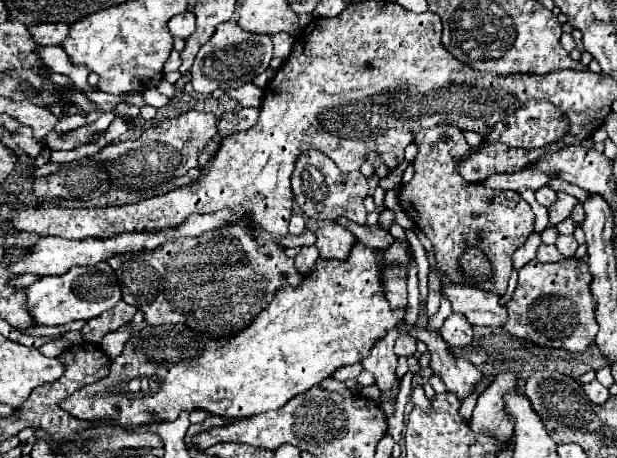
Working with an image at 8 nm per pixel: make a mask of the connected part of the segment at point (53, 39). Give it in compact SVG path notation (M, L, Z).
M42 23L32 25L30 31L34 41L38 41L38 45L60 45L68 37L70 27L64 23Z

